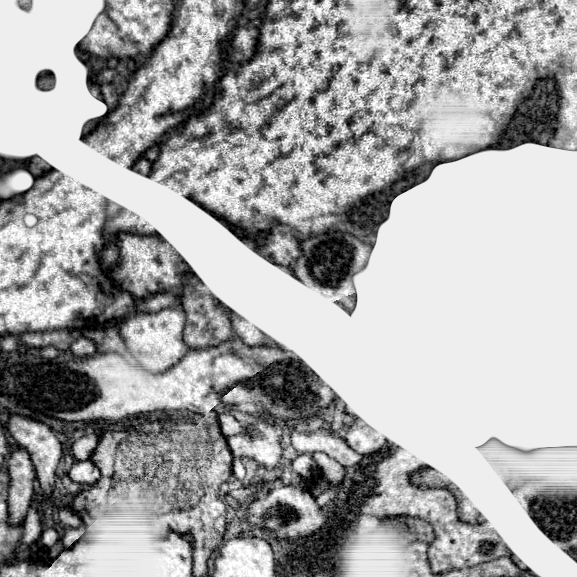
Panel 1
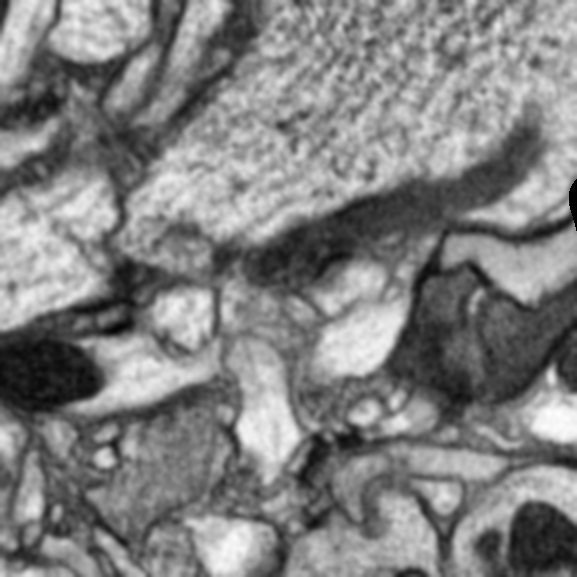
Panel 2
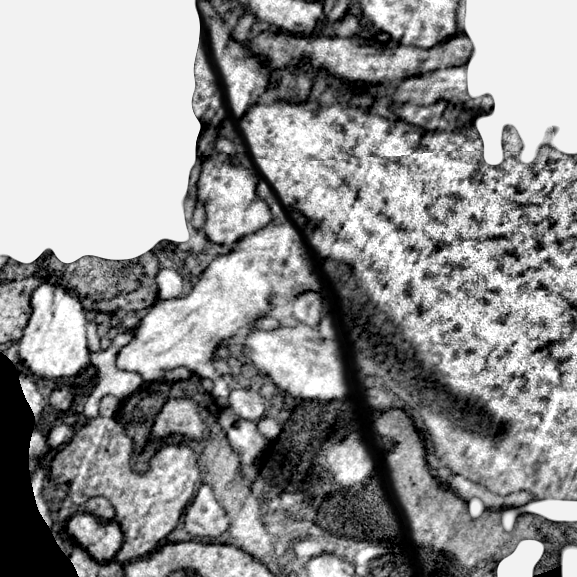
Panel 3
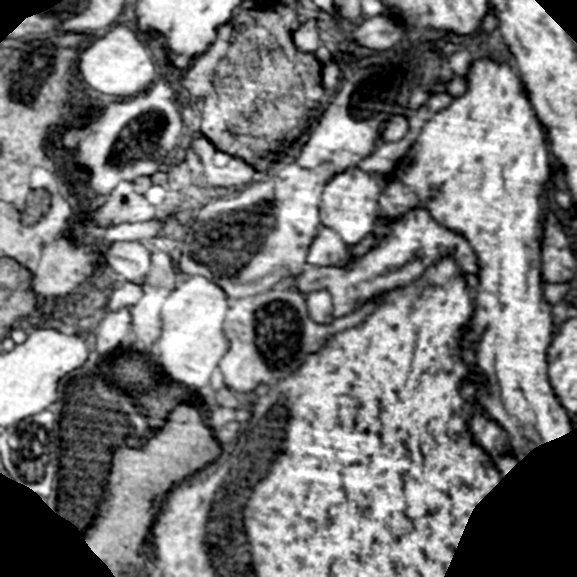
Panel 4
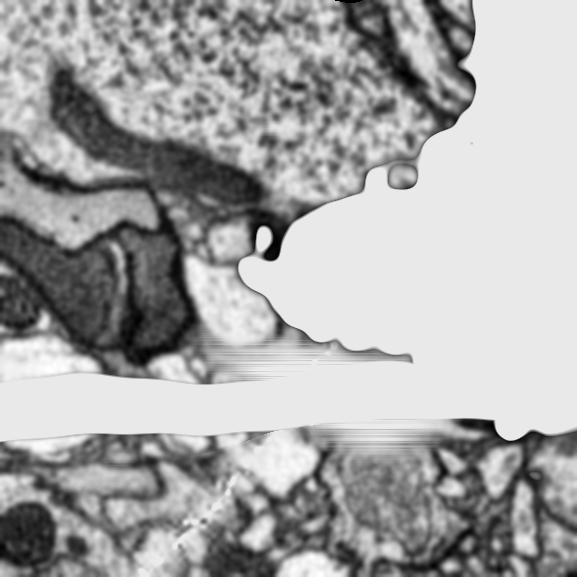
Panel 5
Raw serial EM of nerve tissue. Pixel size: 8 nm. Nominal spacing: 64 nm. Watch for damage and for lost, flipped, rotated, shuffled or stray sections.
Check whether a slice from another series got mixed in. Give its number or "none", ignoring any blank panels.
none

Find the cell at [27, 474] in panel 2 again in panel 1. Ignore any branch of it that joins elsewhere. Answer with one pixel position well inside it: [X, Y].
[22, 474]

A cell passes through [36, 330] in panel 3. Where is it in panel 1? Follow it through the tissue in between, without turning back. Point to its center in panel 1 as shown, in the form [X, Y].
[246, 571]

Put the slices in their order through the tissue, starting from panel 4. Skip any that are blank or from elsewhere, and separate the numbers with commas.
4, 1, 5, 2, 3

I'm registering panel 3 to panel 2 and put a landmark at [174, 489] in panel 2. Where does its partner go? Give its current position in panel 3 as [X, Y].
[81, 279]

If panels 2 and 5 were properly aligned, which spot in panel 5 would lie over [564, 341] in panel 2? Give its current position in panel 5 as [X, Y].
[32, 287]

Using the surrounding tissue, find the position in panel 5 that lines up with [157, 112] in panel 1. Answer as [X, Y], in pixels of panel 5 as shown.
[442, 88]

